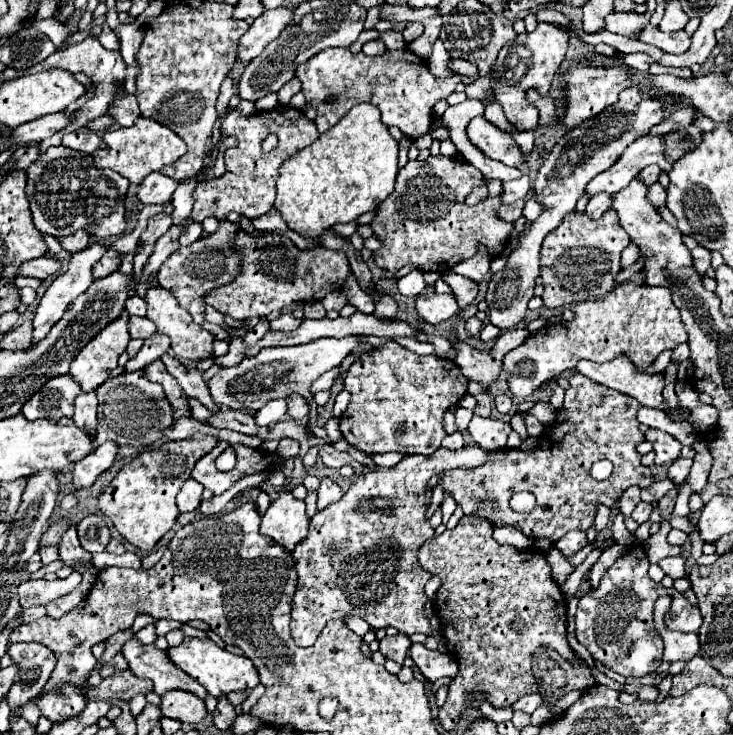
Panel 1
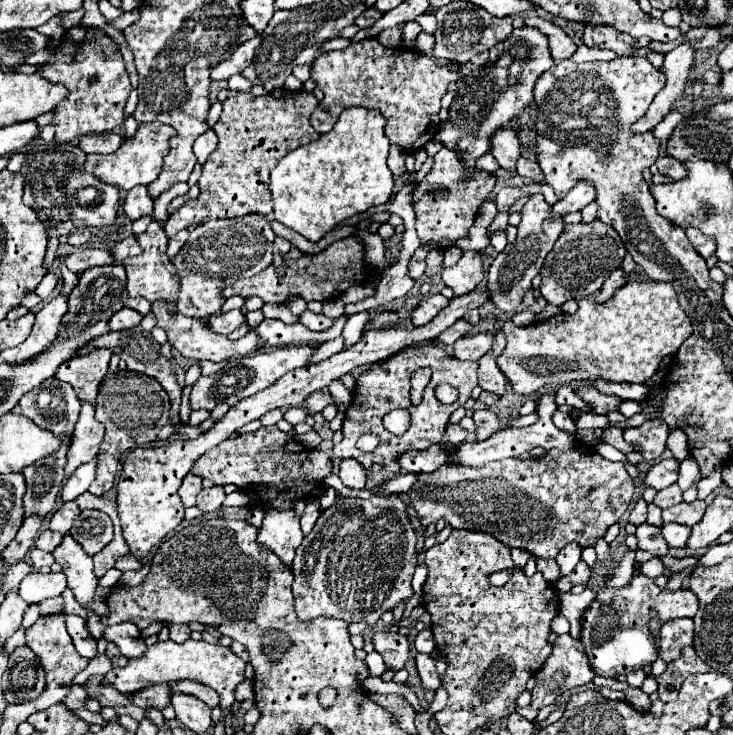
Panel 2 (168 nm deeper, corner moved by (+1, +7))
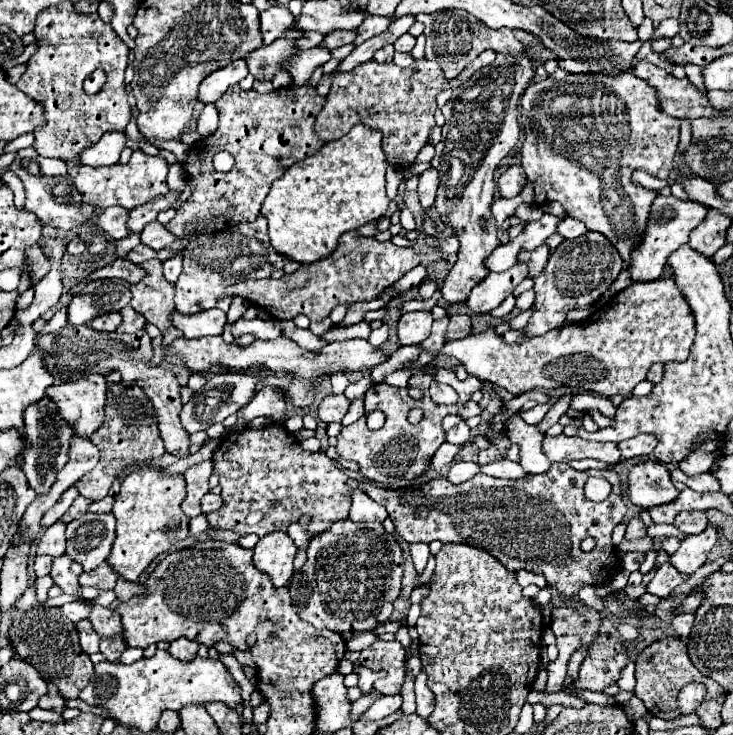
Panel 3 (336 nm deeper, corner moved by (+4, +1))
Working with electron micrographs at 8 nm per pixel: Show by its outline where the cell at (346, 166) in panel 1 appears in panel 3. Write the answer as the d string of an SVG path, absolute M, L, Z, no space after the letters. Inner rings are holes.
M356 124L346 136L342 136L336 142L324 144L316 156L310 156L308 160L292 166L290 172L282 176L282 180L276 180L276 184L272 184L270 194L262 204L262 216L266 216L268 220L270 244L280 256L300 264L312 264L316 260L330 256L336 250L338 240L344 232L358 230L360 226L370 224L386 214L388 210L386 166L388 164L380 142L382 142L382 134Z

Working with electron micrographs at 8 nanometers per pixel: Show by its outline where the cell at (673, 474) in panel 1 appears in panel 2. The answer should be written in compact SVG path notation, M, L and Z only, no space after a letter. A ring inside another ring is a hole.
M675 458L661 460L653 468L649 468L649 472L645 476L645 484L653 486L655 490L663 490L663 488L671 486L673 482L677 482L677 472L679 472L679 460L675 460Z

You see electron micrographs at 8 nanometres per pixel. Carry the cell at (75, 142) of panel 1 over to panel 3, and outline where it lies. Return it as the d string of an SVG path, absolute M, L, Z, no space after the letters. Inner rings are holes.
M106 132L96 146L86 148L80 154L80 162L86 164L86 166L116 164L124 146L126 146L126 134L124 132Z

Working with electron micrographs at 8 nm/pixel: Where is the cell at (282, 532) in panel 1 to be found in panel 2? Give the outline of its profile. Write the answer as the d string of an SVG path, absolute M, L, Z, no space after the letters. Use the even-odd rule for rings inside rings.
M267 508L257 540L269 550L273 550L283 560L283 564L291 566L295 550L303 540L299 516L295 514L295 510Z

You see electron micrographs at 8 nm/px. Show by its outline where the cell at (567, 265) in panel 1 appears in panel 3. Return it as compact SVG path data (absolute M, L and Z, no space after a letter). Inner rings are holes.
M586 232L576 240L564 240L550 256L540 278L534 280L534 314L524 326L524 336L542 336L548 330L560 328L566 312L574 308L588 308L608 290L608 286L616 280L620 270L624 268L624 260L612 248L612 244L600 236L598 232Z

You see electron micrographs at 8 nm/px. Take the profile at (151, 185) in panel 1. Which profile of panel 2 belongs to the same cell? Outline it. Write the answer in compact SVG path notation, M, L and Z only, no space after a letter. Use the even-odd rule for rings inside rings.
M139 184L139 186L135 186L133 190L127 192L127 200L125 200L123 210L125 210L125 214L127 214L131 220L137 220L137 218L153 212L153 202L155 202L155 200L151 198L149 188L143 186L143 184Z

